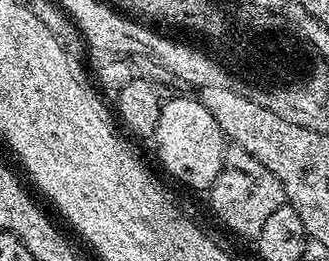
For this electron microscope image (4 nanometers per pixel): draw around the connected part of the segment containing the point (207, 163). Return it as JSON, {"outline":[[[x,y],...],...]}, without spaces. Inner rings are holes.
{"outline":[[[198,97],[167,98],[161,108],[161,120],[153,139],[159,162],[179,182],[195,190],[206,191],[223,170],[225,139],[217,120],[209,116],[207,109],[199,103]]]}

